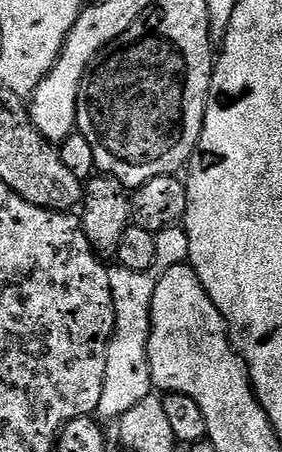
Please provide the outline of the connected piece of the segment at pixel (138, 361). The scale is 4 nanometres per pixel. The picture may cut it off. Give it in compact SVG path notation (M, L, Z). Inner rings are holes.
M182 225L170 226L155 235L157 256L145 272L133 274L119 272L111 284L113 307L113 333L107 345L105 364L105 388L101 388L101 400L97 411L100 419L118 420L133 404L141 404L145 396L153 392L151 365L147 355L147 341L151 338L151 297L157 288L157 280L169 272L169 268L184 265L190 259L189 236Z

